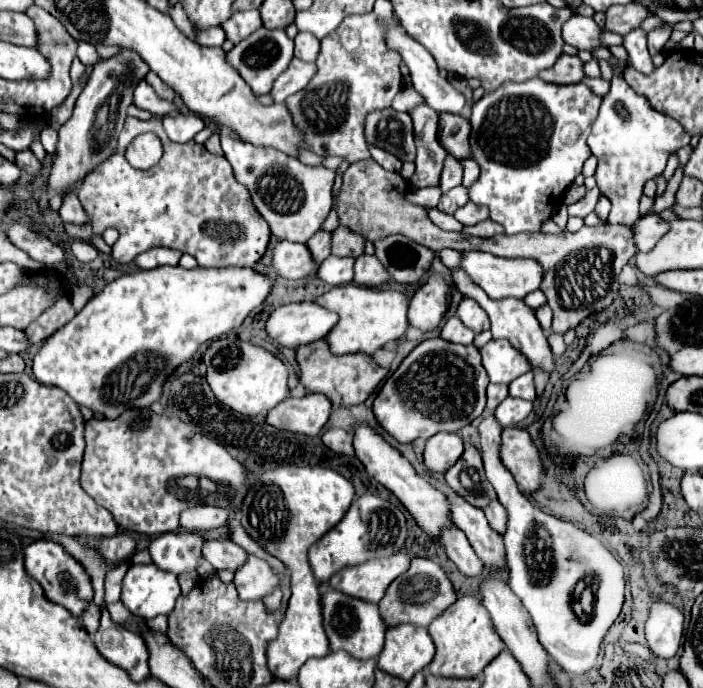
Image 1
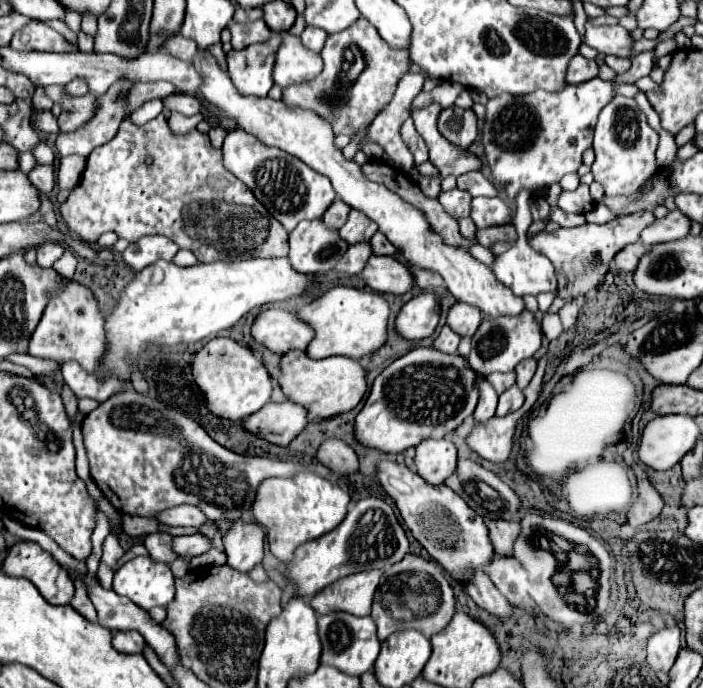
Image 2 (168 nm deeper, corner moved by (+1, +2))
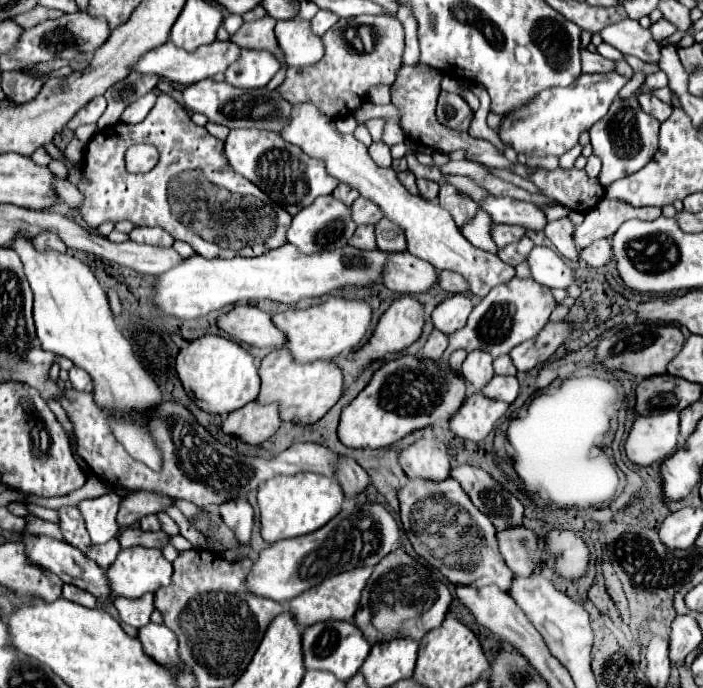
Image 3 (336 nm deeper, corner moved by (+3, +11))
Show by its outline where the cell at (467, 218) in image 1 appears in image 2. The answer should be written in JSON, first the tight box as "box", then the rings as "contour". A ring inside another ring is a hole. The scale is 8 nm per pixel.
{"box":[471,197,511,229],"contour":[[[475,197],[471,219],[477,225],[477,229],[485,229],[511,223],[511,213],[501,197]]]}

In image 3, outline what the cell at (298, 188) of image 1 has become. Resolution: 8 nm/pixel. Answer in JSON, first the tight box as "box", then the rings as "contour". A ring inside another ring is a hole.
{"box":[225,128,337,216],"contour":[[[259,128],[231,130],[225,140],[225,156],[231,168],[261,188],[273,202],[281,204],[291,216],[313,204],[317,196],[327,196],[337,188],[337,180],[325,174],[323,162],[307,156],[301,148],[285,142],[279,134]]]}

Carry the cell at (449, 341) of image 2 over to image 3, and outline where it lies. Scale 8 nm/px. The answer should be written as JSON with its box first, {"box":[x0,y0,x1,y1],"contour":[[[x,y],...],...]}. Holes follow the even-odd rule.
{"box":[421,330,449,360],"contour":[[[433,330],[429,334],[427,344],[423,346],[421,358],[425,358],[425,360],[437,360],[437,358],[443,356],[443,352],[447,350],[447,346],[449,346],[449,336],[443,334],[441,330]]]}

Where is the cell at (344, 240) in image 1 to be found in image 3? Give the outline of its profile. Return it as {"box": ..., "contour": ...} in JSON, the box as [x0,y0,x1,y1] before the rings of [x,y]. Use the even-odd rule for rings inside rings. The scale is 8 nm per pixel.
{"box":[351,198,383,226],"contour":[[[357,198],[357,200],[353,202],[353,206],[351,206],[351,216],[353,216],[353,222],[355,222],[357,226],[361,226],[361,224],[377,224],[377,222],[383,218],[381,210],[379,210],[373,202],[369,202],[369,200],[365,200],[365,198]]]}

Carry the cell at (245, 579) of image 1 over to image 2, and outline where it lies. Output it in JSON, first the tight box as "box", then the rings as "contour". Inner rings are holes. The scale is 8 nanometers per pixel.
{"box":[223,519,263,571],"contour":[[[243,519],[231,521],[223,531],[223,545],[227,553],[227,563],[239,571],[249,571],[263,559],[263,527],[257,523],[245,523]]]}

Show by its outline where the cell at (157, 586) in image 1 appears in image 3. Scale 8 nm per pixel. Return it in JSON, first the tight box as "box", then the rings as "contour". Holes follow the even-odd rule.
{"box":[107,546,171,598],"contour":[[[133,546],[119,552],[117,560],[107,568],[113,594],[139,598],[147,592],[171,584],[171,562],[159,550]]]}

